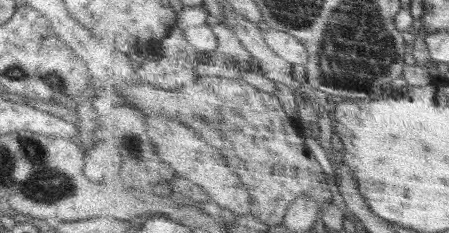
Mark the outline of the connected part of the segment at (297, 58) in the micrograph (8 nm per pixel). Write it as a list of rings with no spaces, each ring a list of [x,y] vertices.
[[[267,28],[265,34],[269,47],[276,55],[281,56],[293,65],[307,66],[310,60],[310,52],[303,41],[289,33],[272,28]]]

